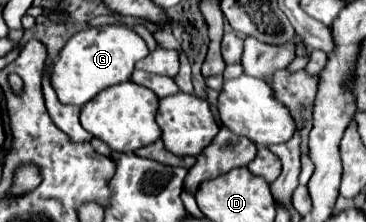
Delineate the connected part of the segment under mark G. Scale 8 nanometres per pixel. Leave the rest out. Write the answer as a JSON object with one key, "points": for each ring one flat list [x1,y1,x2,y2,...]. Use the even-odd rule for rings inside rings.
{"points":[[106,25,106,27,88,27,72,35,56,61,52,63,50,83,64,105,82,107,100,91,124,83,134,71,134,63,148,55,148,45,126,25]]}

